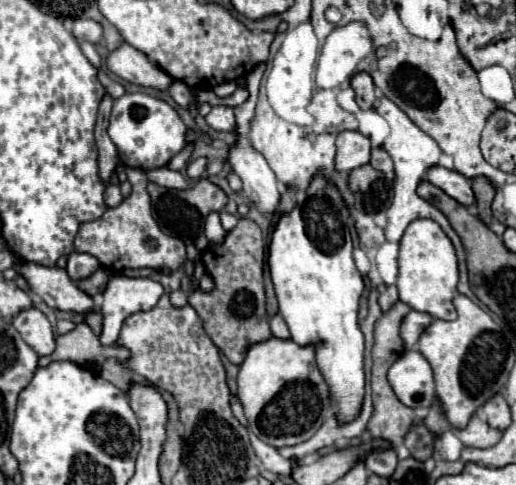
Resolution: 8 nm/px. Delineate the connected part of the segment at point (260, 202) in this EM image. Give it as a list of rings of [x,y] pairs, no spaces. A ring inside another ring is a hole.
[[[265,63],[257,65],[249,75],[247,75],[247,89],[249,89],[249,97],[243,105],[235,107],[235,117],[237,117],[237,127],[233,131],[233,143],[229,145],[227,151],[227,163],[231,165],[231,169],[241,177],[243,181],[243,195],[257,205],[259,211],[263,213],[273,213],[277,203],[279,203],[279,183],[273,175],[273,171],[269,169],[265,157],[261,153],[257,153],[257,149],[253,149],[251,141],[249,141],[249,127],[251,127],[251,119],[255,113],[255,105],[257,105],[257,91],[259,91],[259,81],[263,77],[265,71]]]

